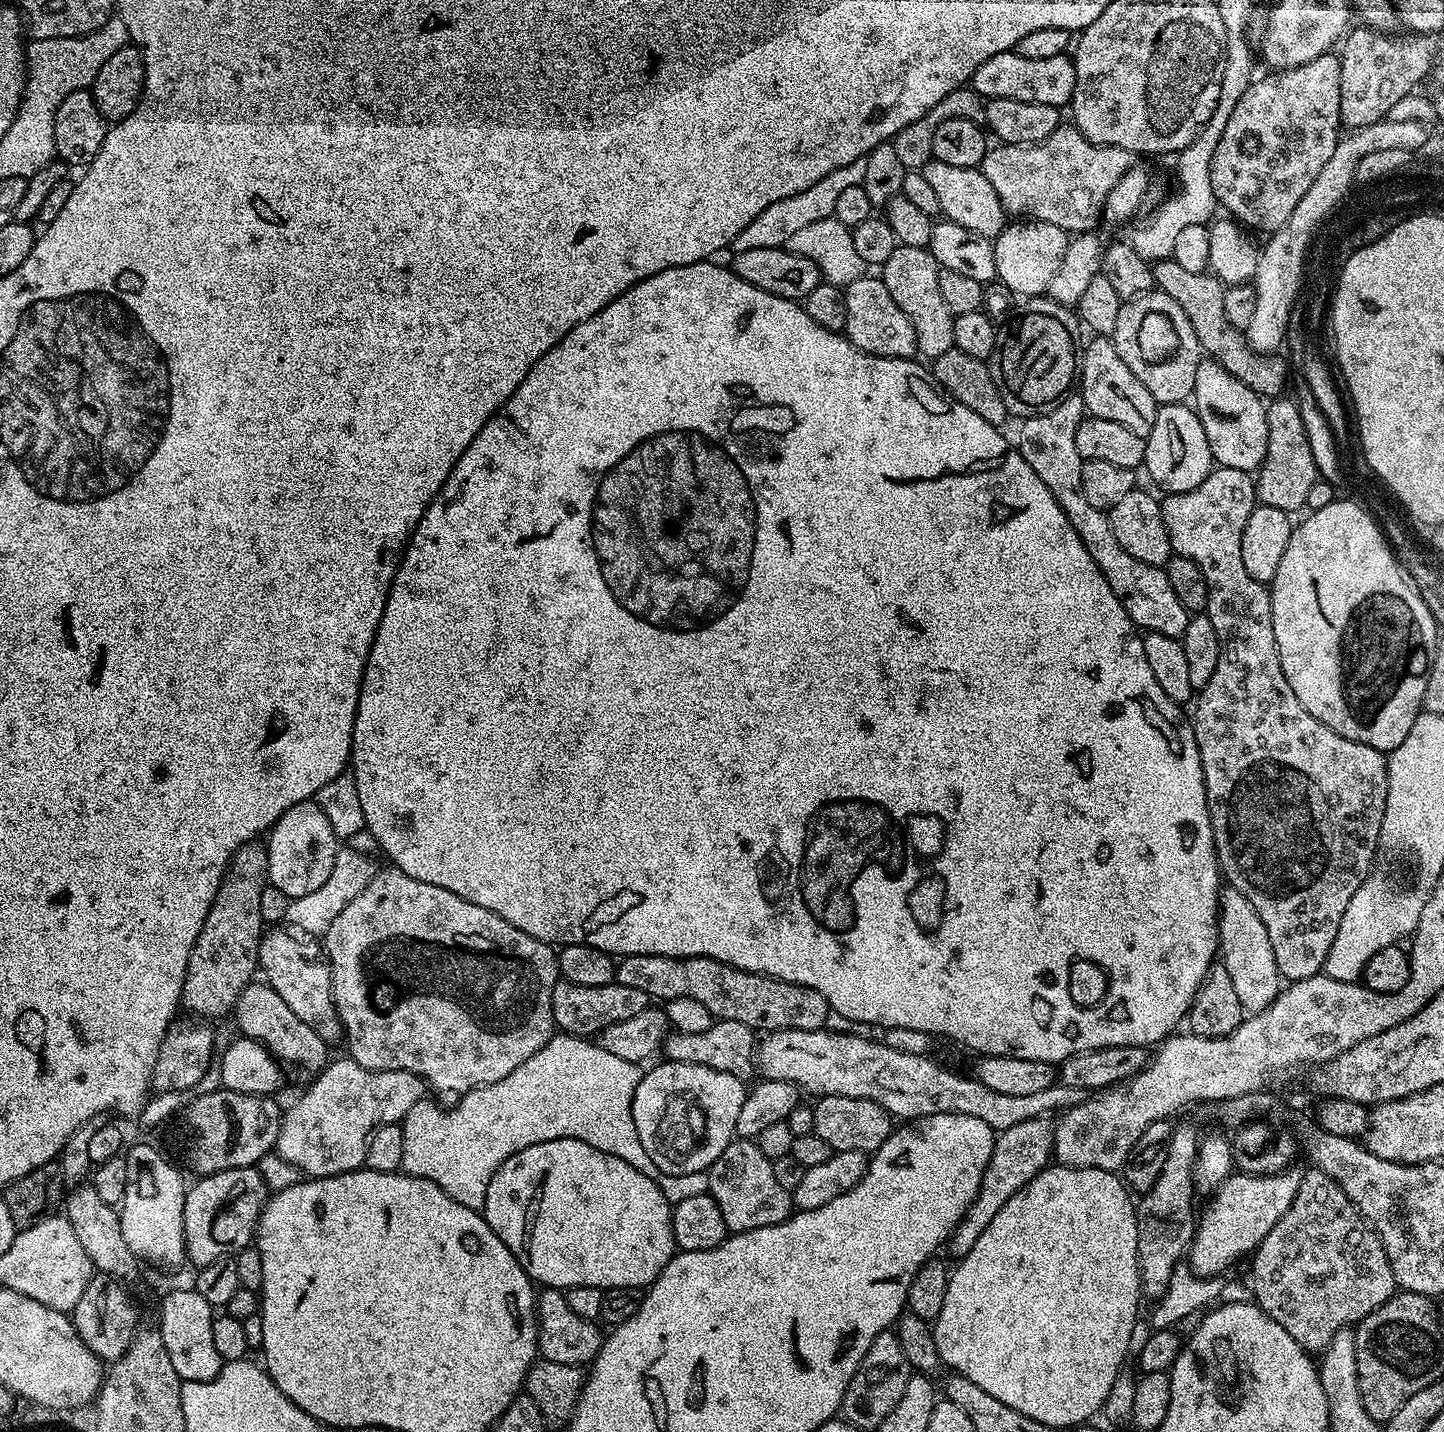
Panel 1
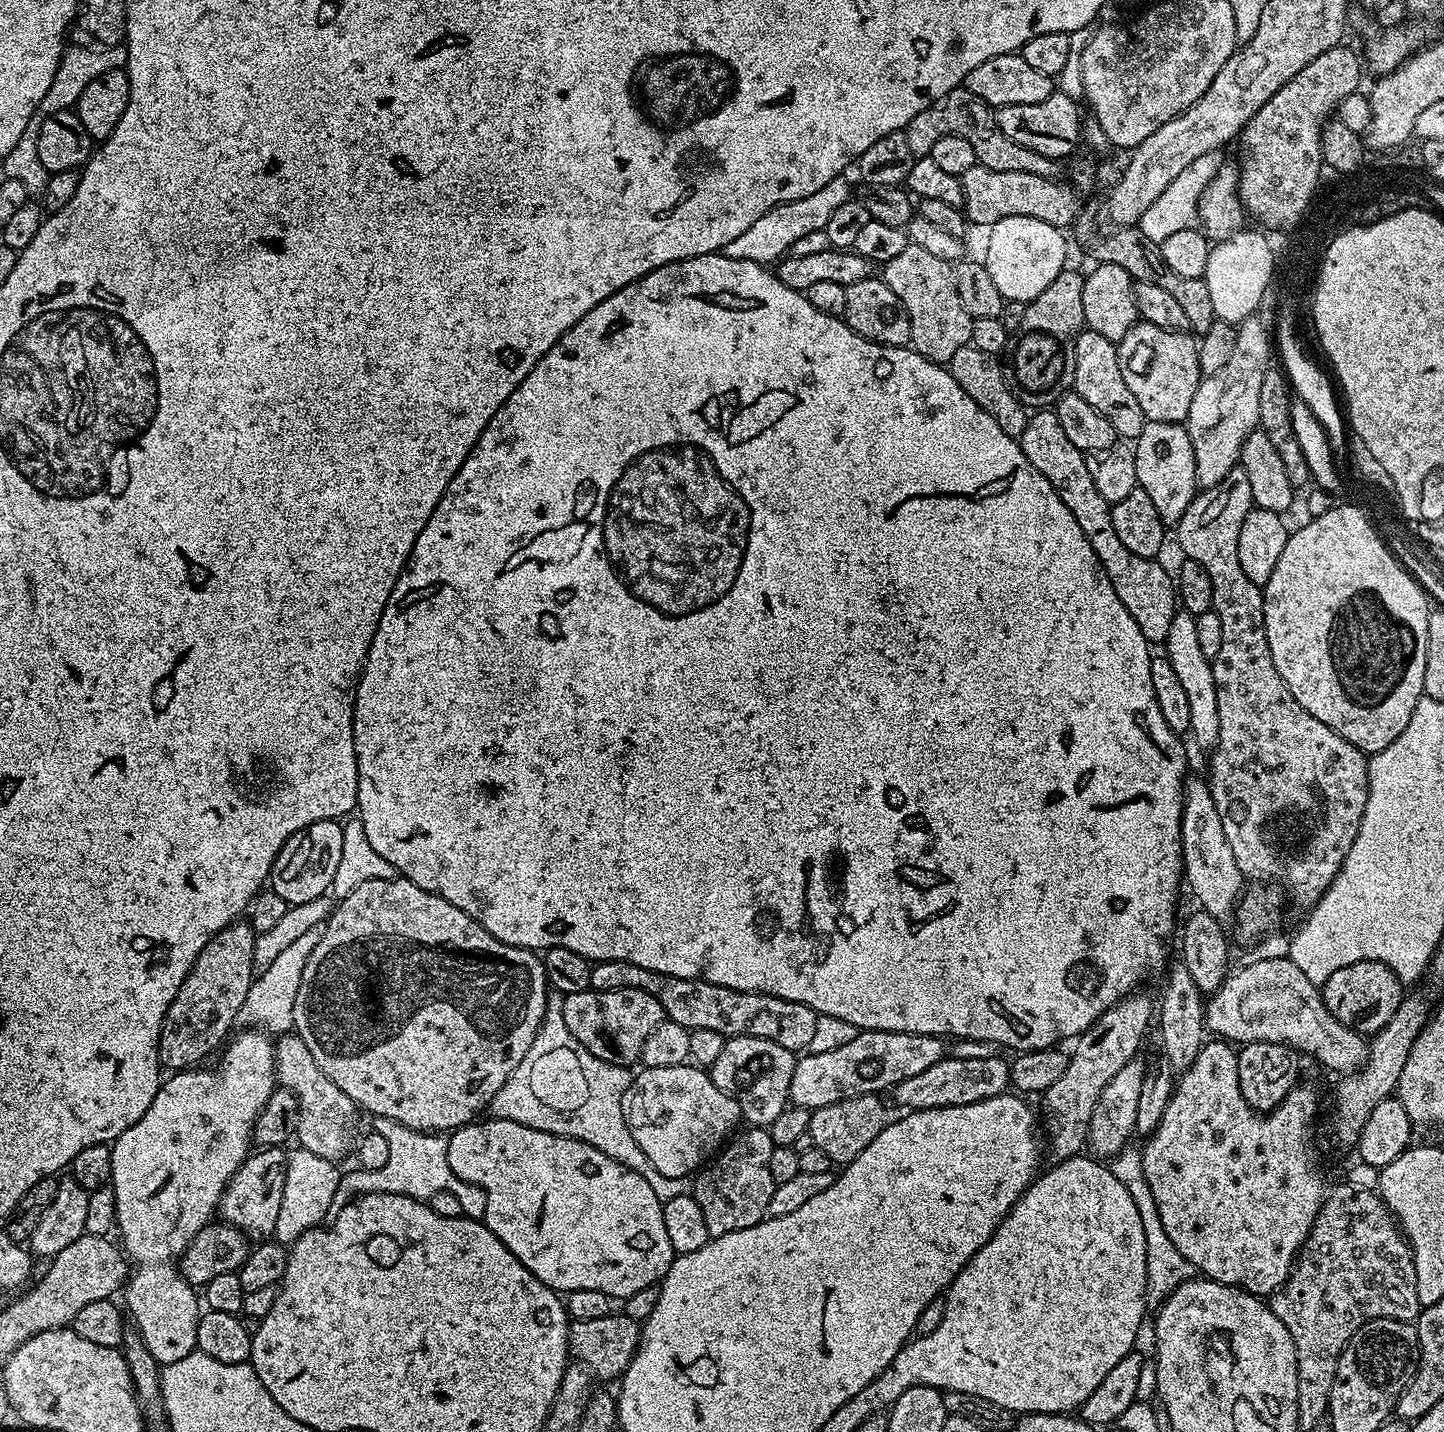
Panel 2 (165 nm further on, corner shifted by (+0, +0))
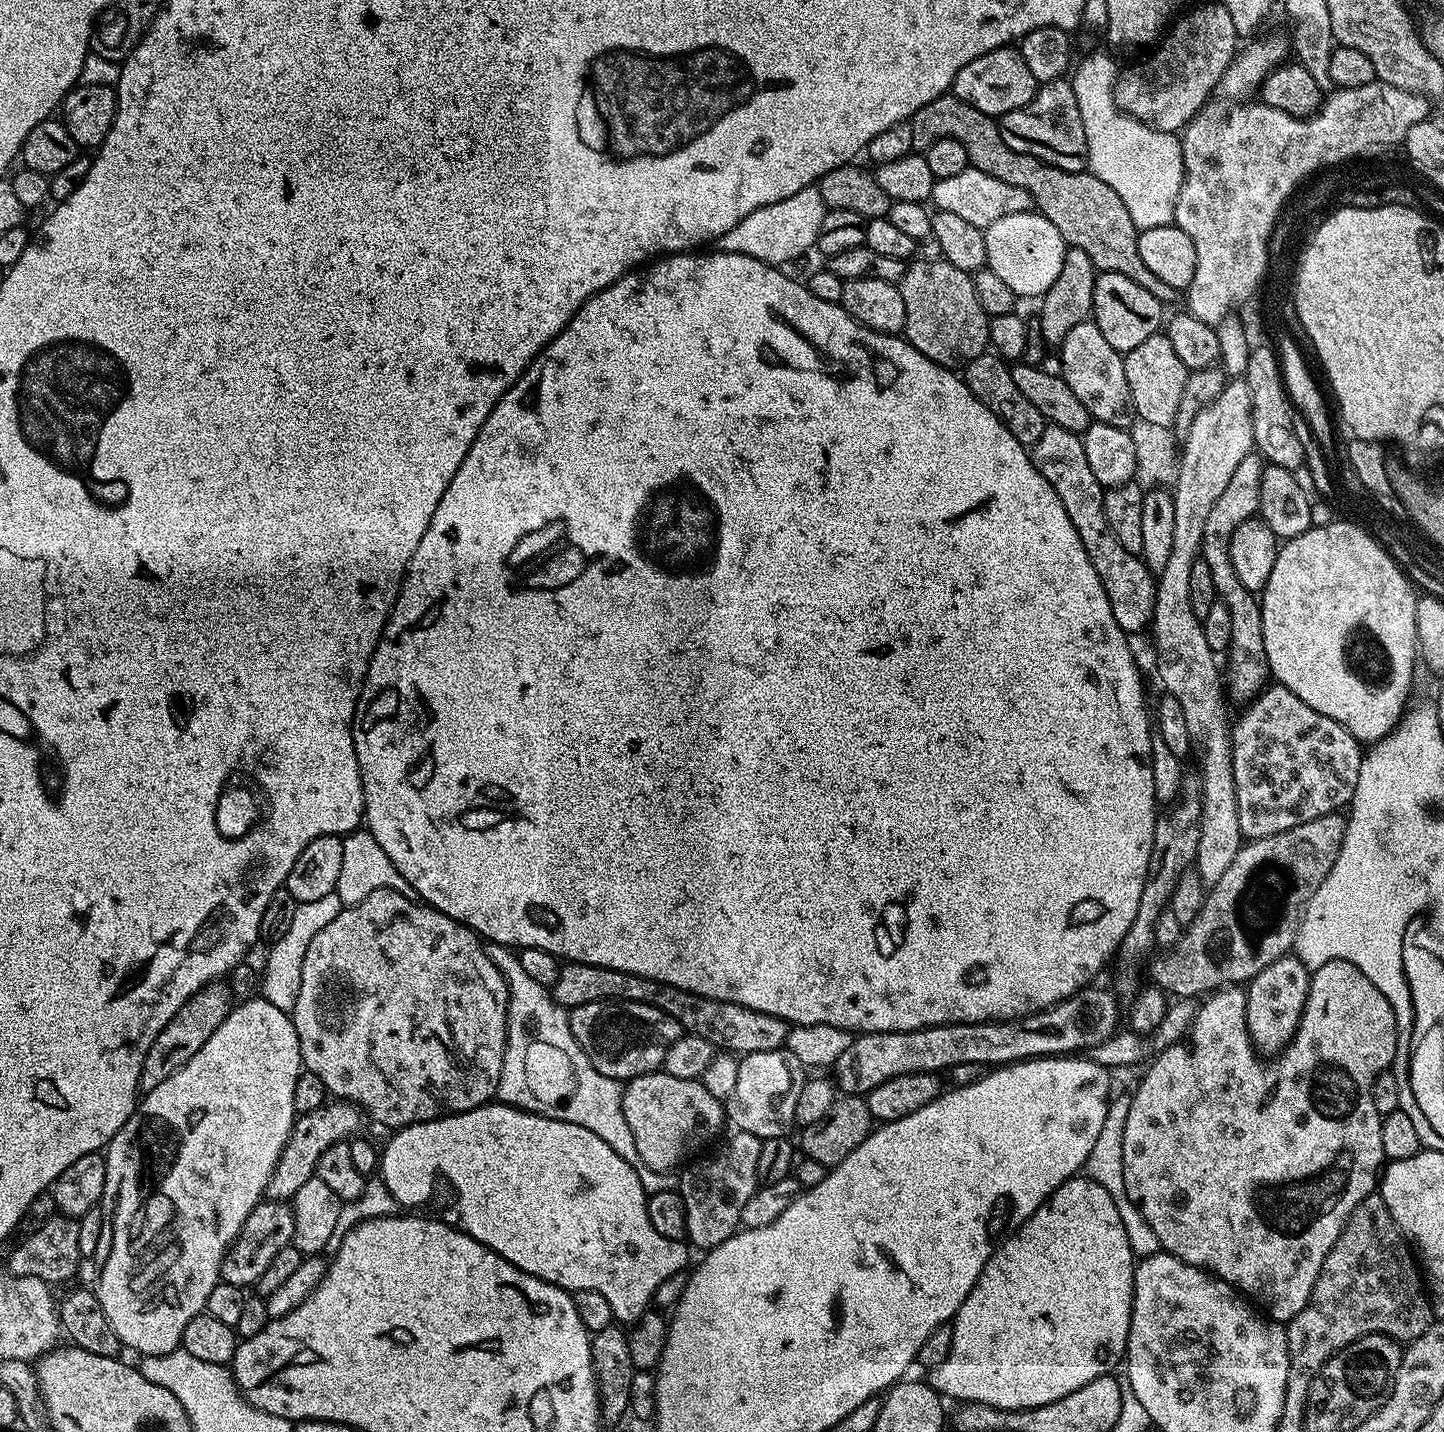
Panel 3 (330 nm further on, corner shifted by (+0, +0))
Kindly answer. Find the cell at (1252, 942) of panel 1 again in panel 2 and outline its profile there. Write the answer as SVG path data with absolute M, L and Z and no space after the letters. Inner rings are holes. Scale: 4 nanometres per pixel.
M1185 779L1180 845L1184 855L1184 880L1200 899L1199 907L1219 921L1223 921L1224 916L1231 917L1242 899L1240 887L1245 887L1246 881L1238 870L1238 862L1234 862L1230 842L1226 842L1222 818L1218 818L1218 806L1214 806L1214 794L1210 794L1207 779Z

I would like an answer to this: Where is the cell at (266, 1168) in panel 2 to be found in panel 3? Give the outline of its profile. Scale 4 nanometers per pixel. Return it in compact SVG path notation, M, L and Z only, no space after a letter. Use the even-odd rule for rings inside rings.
M339 1098L325 1102L318 1110L310 1110L297 1115L284 1152L281 1154L280 1161L277 1162L274 1174L268 1183L267 1199L291 1201L293 1196L298 1194L298 1190L302 1189L302 1186L312 1177L315 1177L318 1160L322 1158L323 1152L338 1142L347 1141L359 1133L356 1131L360 1128L360 1116L362 1117L360 1107L353 1104L351 1100Z

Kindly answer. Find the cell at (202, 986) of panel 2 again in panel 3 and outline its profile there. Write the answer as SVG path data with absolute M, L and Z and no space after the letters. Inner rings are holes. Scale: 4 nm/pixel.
M224 982L207 984L205 988L191 996L180 1007L178 1014L174 1014L174 1018L170 1018L170 1022L166 1022L162 1034L158 1034L158 1038L154 1038L150 1050L146 1050L146 1058L142 1062L142 1074L140 1075L140 1092L146 1093L154 1090L154 1086L166 1082L166 1078L170 1078L170 1074L174 1074L174 1070L182 1070L182 1066L186 1066L186 1062L190 1062L190 1058L194 1058L194 1054L198 1054L198 1050L202 1050L202 1046L206 1046L210 1034L214 1034L214 1030L218 1030L218 1026L222 1026L222 1022L233 1007L234 997L229 985Z

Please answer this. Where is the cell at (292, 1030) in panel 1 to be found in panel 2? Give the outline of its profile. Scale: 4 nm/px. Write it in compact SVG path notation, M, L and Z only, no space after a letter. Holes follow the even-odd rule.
M279 1035L274 1042L275 1072L277 1083L298 1097L298 1122L295 1139L299 1147L334 1163L341 1163L355 1149L358 1138L356 1122L360 1110L356 1103L344 1094L334 1082L326 1078L318 1064L311 1057L310 1050L300 1036Z

